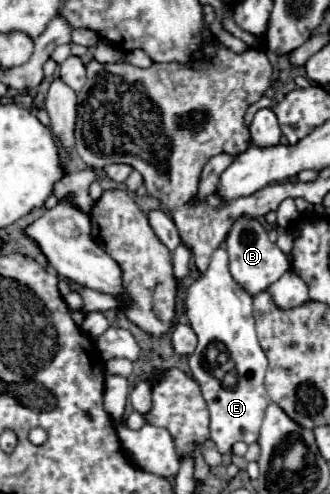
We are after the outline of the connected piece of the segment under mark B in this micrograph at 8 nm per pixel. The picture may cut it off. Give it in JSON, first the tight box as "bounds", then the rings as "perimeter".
{"bounds":[226,216,290,294],"perimeter":[[[240,216],[232,224],[226,238],[226,250],[230,256],[230,274],[248,294],[264,292],[272,282],[276,282],[290,268],[288,258],[282,254],[282,250],[274,242],[268,240],[266,228],[256,218]]]}

